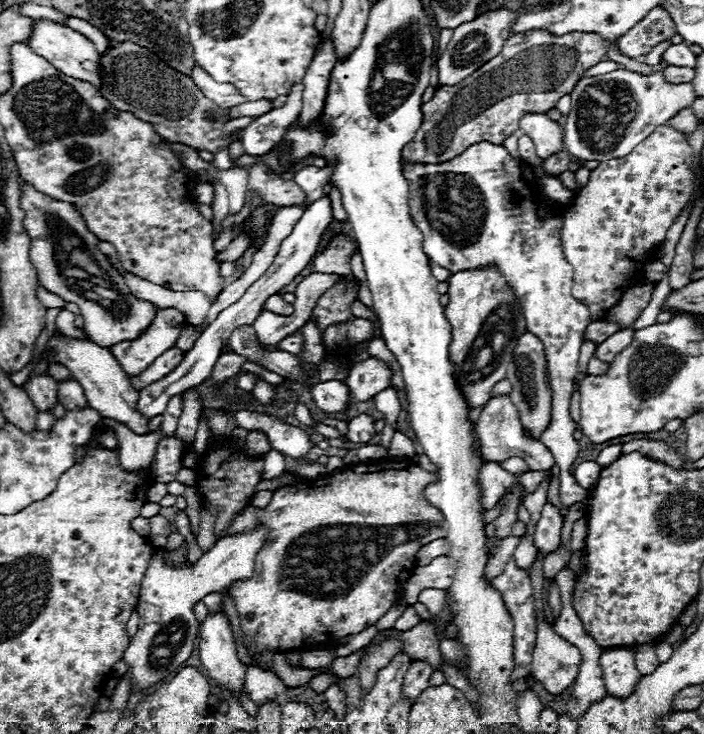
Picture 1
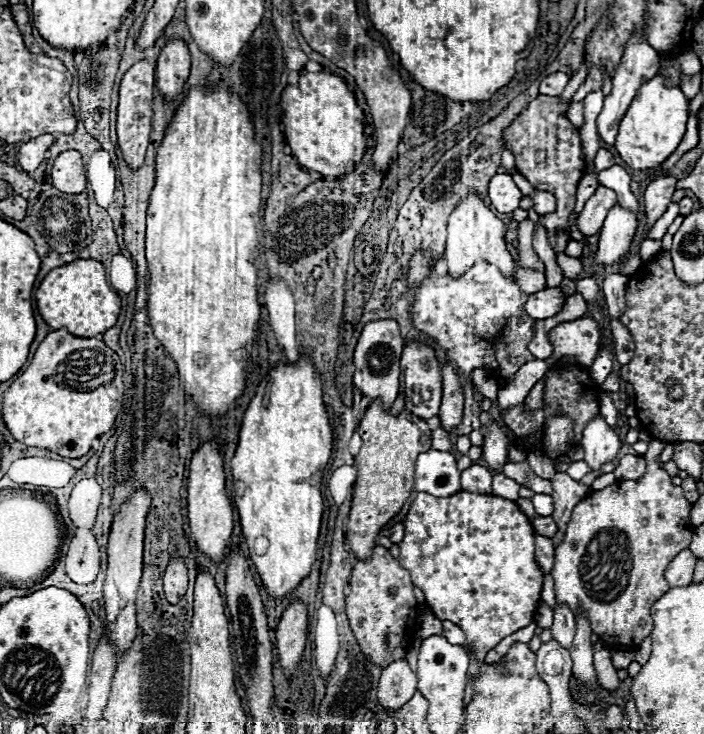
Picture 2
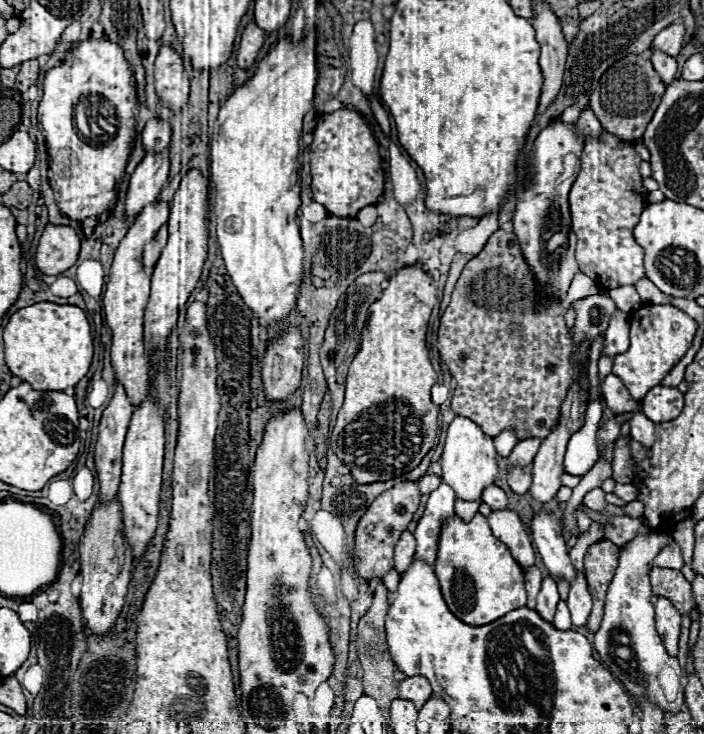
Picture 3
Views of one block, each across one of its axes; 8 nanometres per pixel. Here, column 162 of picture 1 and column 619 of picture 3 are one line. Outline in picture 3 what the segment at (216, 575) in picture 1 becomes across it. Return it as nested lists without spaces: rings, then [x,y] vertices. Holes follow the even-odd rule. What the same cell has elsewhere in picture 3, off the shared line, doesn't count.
[[[662,534],[636,536],[628,542],[626,548],[620,550],[620,562],[606,596],[604,620],[600,624],[600,630],[594,634],[594,648],[606,662],[608,670],[624,684],[624,688],[636,702],[640,702],[642,696],[648,696],[664,712],[678,712],[680,708],[684,708],[684,688],[678,684],[682,668],[678,666],[676,656],[670,656],[666,652],[654,628],[654,604],[650,602],[650,598],[654,596],[650,586],[652,560],[666,546],[666,542],[668,540]],[[668,670],[672,670],[672,674]],[[668,680],[670,686],[674,684],[676,688],[674,698],[668,696]]]

